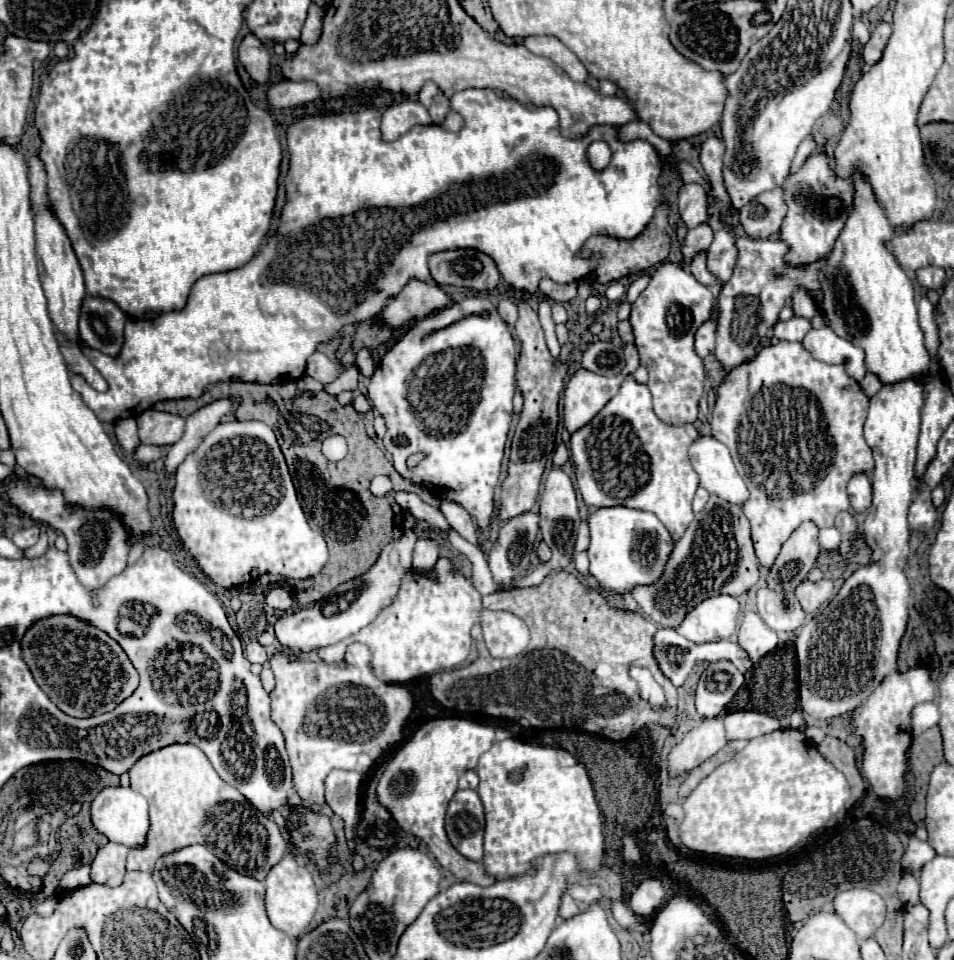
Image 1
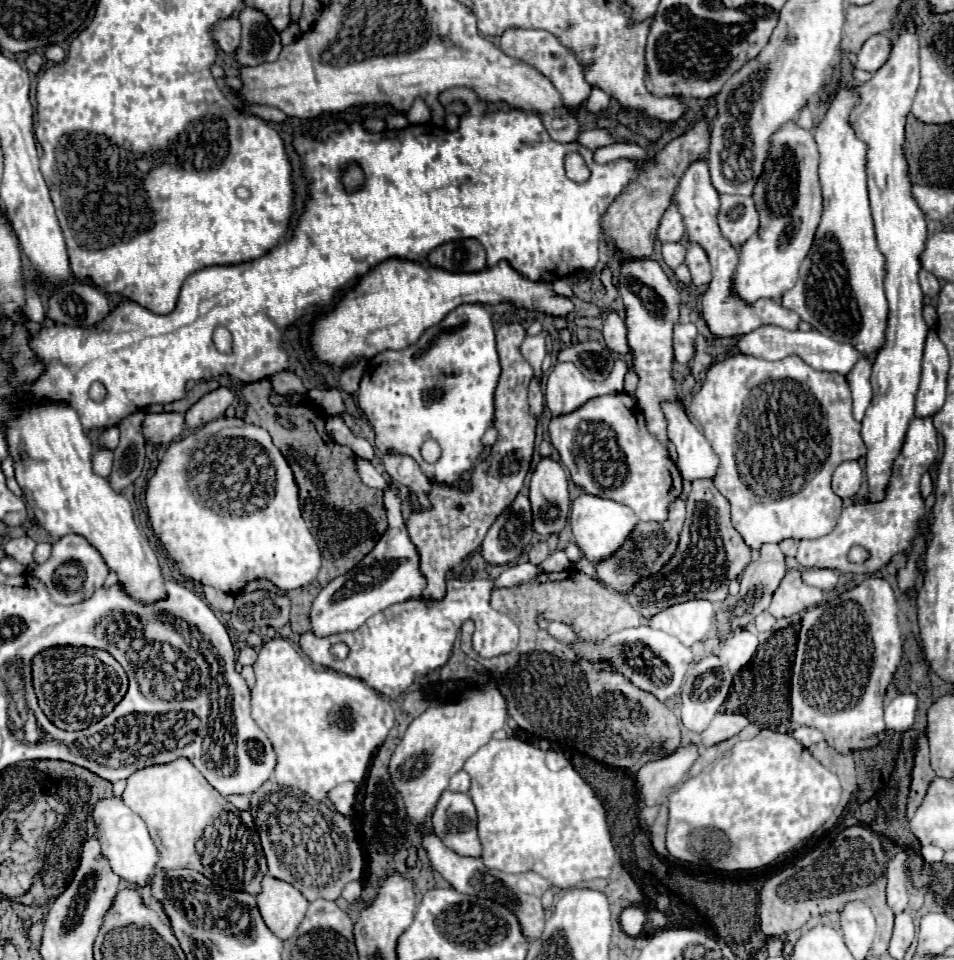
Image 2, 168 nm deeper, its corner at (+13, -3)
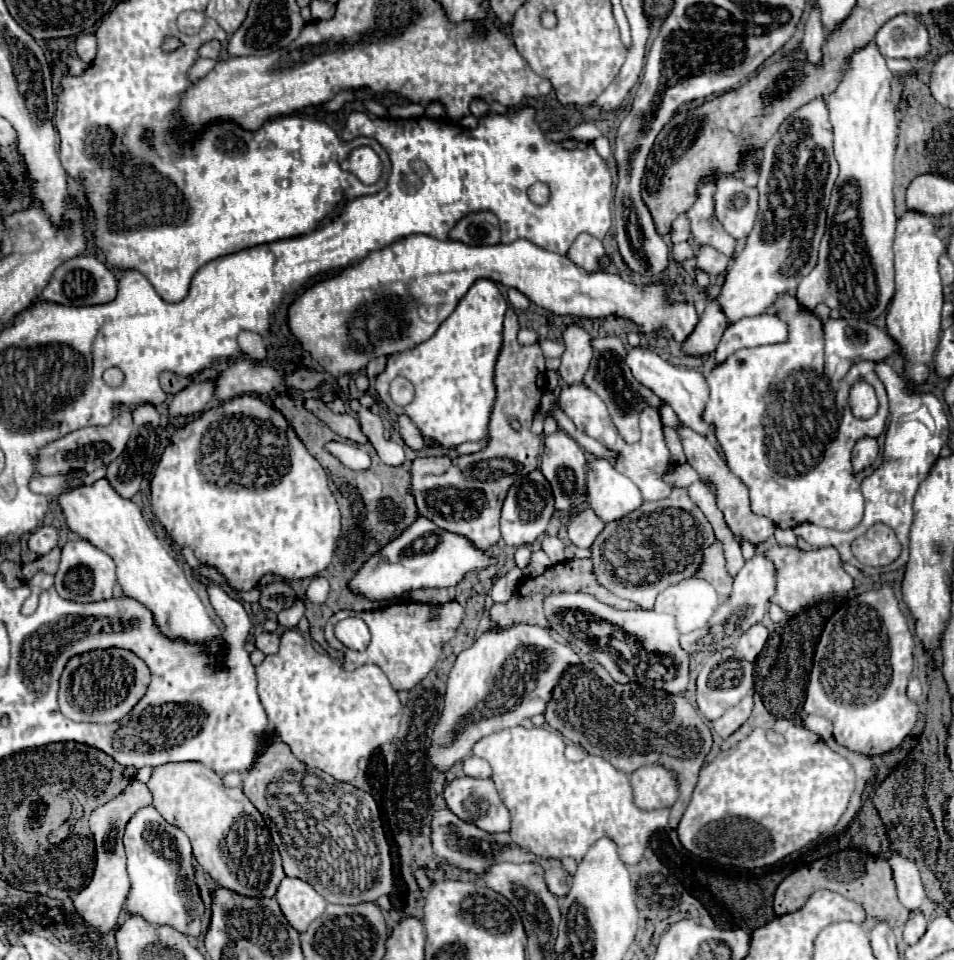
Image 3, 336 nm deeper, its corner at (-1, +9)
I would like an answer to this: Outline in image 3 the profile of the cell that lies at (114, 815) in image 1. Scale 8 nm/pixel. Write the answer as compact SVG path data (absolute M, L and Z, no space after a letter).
M146 806L138 810L126 826L124 846L132 884L126 896L128 914L142 916L152 926L172 926L192 940L202 938L204 902L194 878L192 846L188 836L180 828L168 824L154 806Z

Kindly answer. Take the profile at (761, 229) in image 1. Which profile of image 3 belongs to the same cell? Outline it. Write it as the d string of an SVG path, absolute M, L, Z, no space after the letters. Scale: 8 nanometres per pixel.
M736 176L722 178L716 182L714 210L718 222L732 238L746 238L758 214L758 190L748 188Z

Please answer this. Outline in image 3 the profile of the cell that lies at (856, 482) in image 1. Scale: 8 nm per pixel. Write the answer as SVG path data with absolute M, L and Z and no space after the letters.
M860 438L854 446L854 452L852 452L852 466L854 466L854 472L860 472L868 466L872 466L872 462L876 460L880 448L878 448L878 442L876 438Z

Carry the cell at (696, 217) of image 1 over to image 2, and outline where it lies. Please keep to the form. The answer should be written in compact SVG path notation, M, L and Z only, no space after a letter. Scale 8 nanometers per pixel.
M676 202L670 204L670 208L664 212L662 220L660 220L660 228L658 228L658 238L662 242L680 242L684 236L686 228L684 228L684 218L678 212Z

